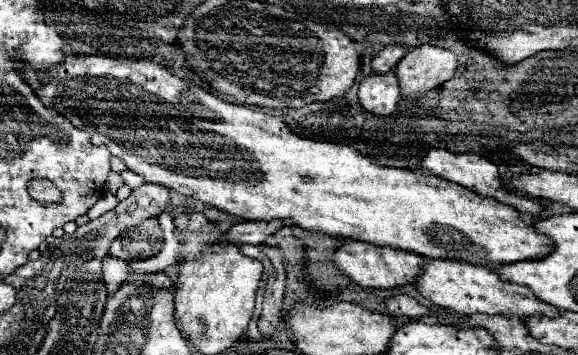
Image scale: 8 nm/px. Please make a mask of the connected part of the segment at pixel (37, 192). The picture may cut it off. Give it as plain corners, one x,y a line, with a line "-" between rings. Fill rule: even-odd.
42,179
32,181
30,187
28,187
28,191
32,193
34,199
40,199
44,203
56,203
56,201
60,201
60,191
50,181
42,181

